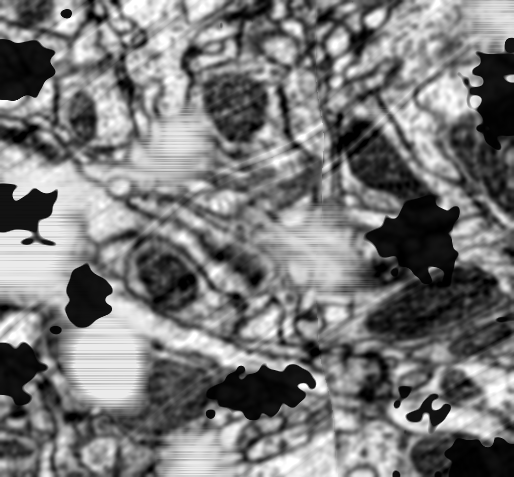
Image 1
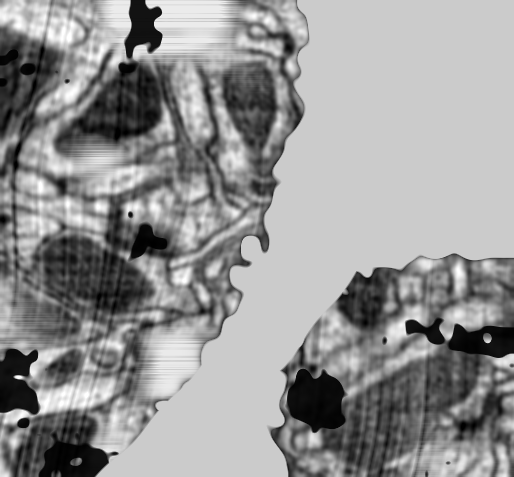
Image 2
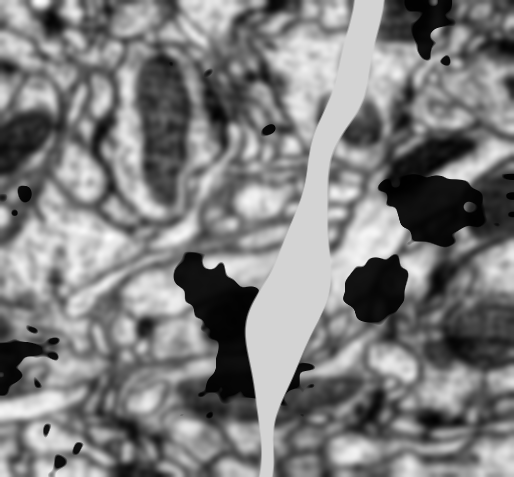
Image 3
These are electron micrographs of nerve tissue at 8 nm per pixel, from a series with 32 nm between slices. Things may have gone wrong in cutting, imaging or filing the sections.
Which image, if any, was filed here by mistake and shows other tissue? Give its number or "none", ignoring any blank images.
none

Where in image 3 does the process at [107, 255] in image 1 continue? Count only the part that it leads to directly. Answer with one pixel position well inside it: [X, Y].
[338, 326]

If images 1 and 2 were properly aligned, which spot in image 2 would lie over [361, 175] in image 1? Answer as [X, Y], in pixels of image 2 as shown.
[150, 120]

